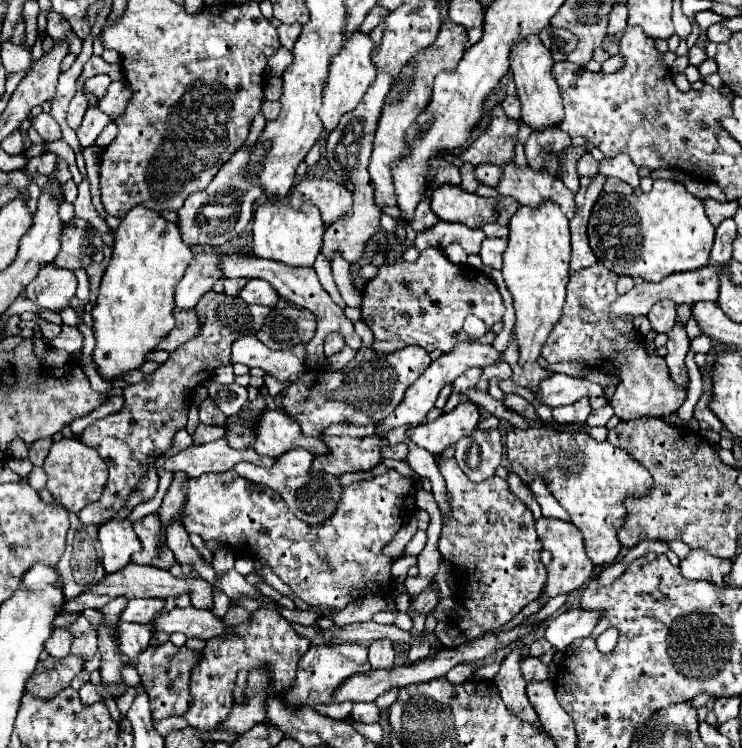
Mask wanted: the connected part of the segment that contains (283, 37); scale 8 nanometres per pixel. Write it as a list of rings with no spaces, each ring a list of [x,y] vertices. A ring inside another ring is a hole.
[[[281,24],[281,26],[277,28],[277,32],[279,32],[279,40],[281,40],[281,44],[283,44],[287,50],[291,50],[291,48],[293,48],[293,44],[297,42],[297,38],[299,38],[301,24],[293,24],[293,26]]]

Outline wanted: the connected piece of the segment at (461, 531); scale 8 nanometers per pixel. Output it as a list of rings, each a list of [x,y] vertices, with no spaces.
[[[439,458],[439,470],[447,482],[451,512],[443,516],[437,550],[455,570],[463,572],[459,584],[463,590],[455,590],[459,604],[451,618],[463,636],[477,638],[483,632],[507,624],[543,592],[543,584],[547,582],[547,570],[541,562],[543,544],[535,534],[531,510],[511,494],[505,480],[493,476],[491,486],[477,486],[467,480],[463,470],[455,464],[455,458]]]

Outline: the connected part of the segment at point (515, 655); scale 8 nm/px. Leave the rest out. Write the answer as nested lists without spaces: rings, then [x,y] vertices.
[[[515,646],[507,654],[507,658],[503,660],[501,670],[499,670],[499,674],[495,676],[493,682],[499,688],[505,706],[511,712],[515,712],[515,716],[519,716],[521,720],[527,720],[529,724],[535,724],[543,732],[543,728],[539,724],[539,718],[537,718],[535,710],[531,708],[531,704],[527,700],[527,694],[525,694],[527,684],[525,684],[521,672],[519,672],[519,658],[521,658],[523,650],[525,650],[523,646]]]

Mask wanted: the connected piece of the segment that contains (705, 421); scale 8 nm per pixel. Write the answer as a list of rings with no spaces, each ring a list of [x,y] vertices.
[[[711,392],[701,396],[701,400],[697,402],[697,408],[695,408],[695,418],[699,420],[701,428],[721,432],[721,430],[723,430],[723,424],[721,424],[721,420],[719,420],[711,410],[709,410],[709,406],[707,406],[707,404],[709,404],[709,400],[711,400]]]

